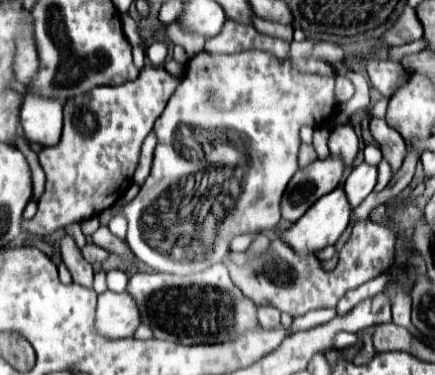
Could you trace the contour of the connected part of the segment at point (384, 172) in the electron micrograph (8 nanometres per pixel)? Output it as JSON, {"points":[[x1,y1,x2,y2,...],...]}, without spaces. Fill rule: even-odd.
{"points":[[381,160,381,162,379,162,379,180,377,180,373,192,380,192,383,190,387,184,389,184,391,178,393,178,393,174,391,174,391,166,389,166,389,162,387,162,387,160]]}

